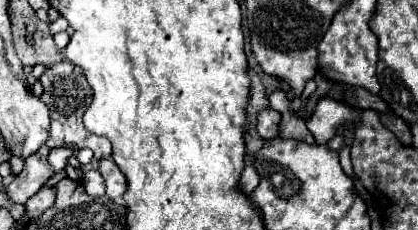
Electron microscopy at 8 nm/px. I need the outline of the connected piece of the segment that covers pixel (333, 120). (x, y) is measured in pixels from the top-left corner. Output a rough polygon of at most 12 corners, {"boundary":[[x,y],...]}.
{"boundary":[[325,97],[305,123],[317,143],[327,143],[359,109]]}

